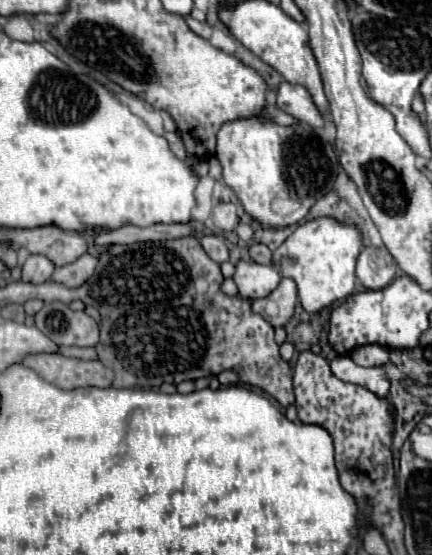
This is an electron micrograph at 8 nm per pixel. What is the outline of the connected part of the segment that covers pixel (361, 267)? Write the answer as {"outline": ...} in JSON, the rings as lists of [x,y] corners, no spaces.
{"outline":[[[386,247],[362,249],[356,263],[356,277],[366,289],[382,289],[394,279],[394,275],[396,275],[396,261]]]}

